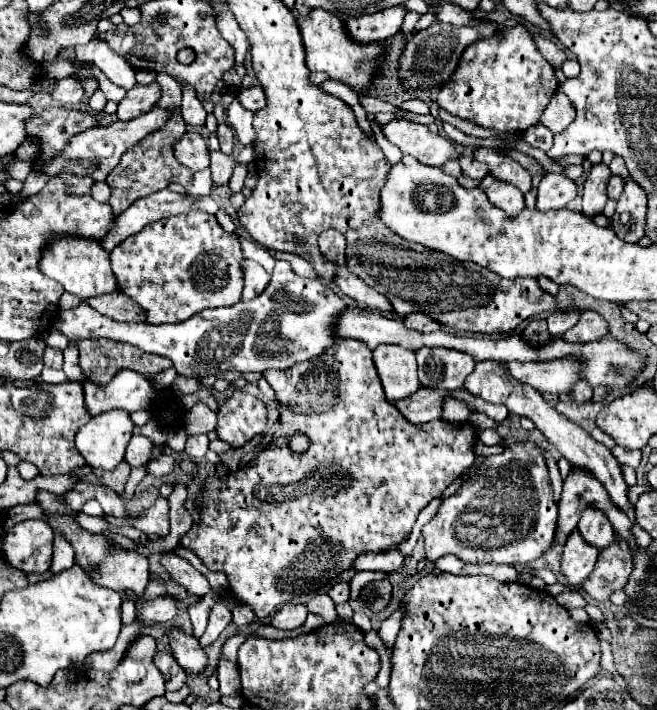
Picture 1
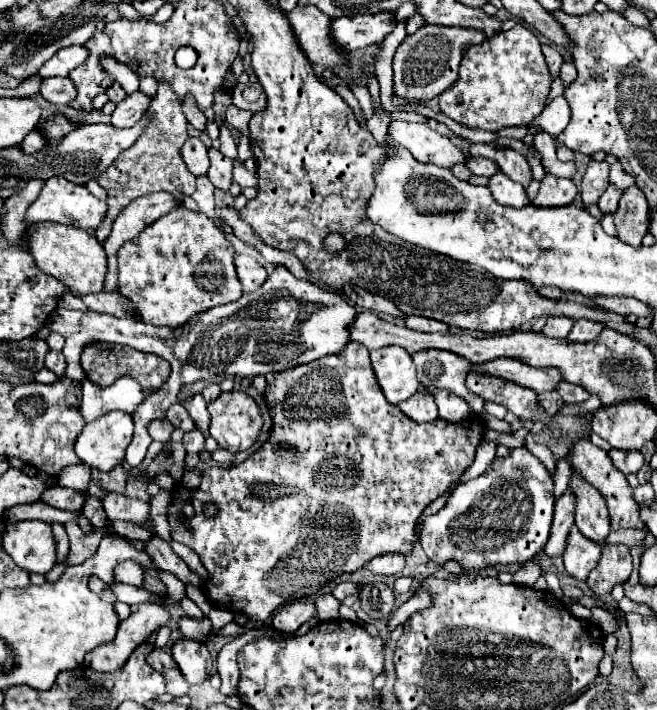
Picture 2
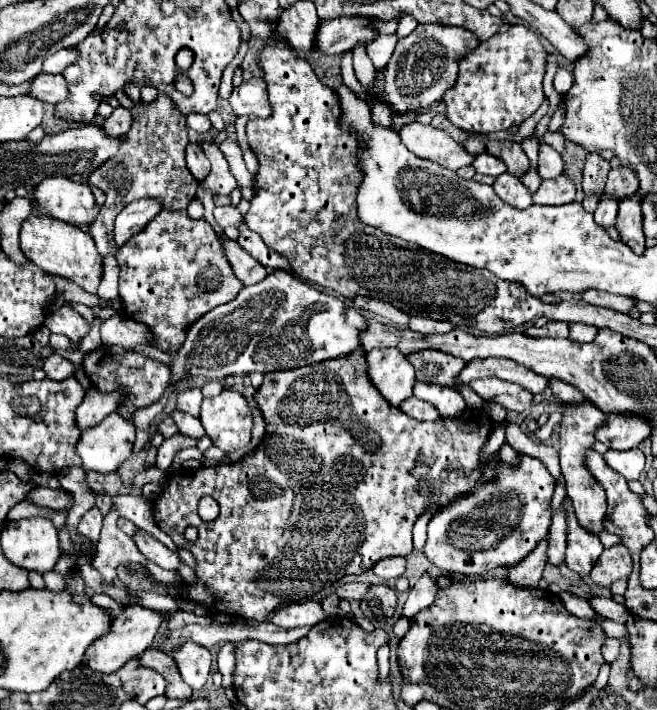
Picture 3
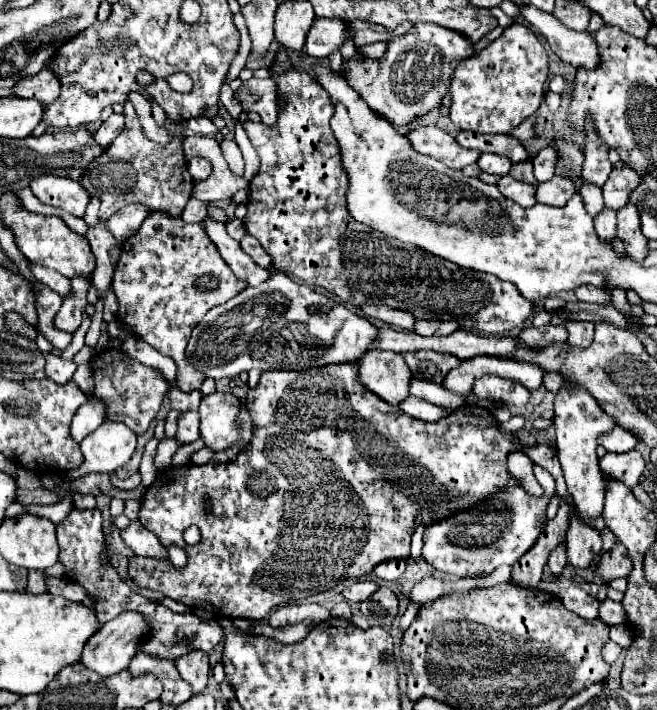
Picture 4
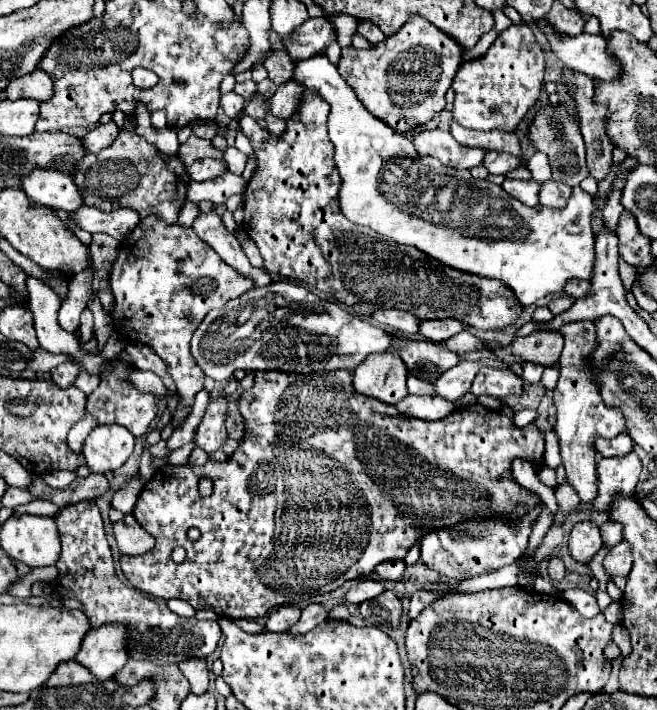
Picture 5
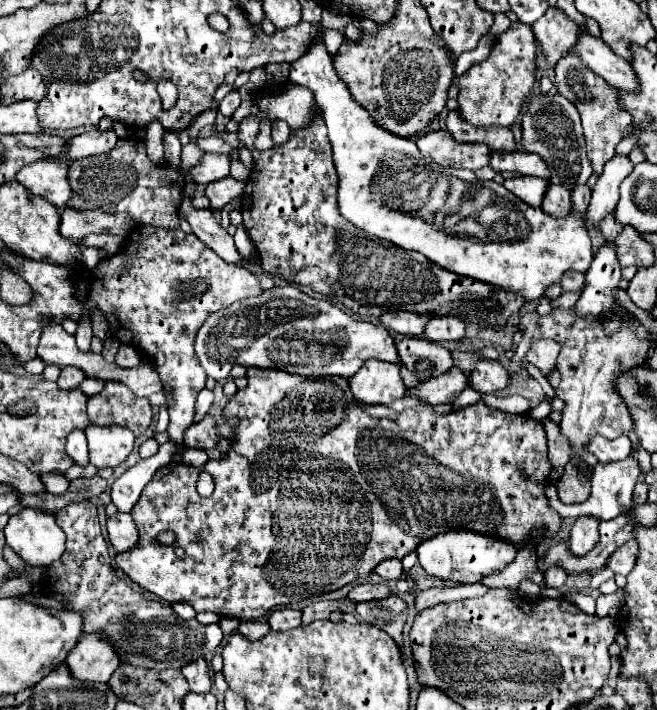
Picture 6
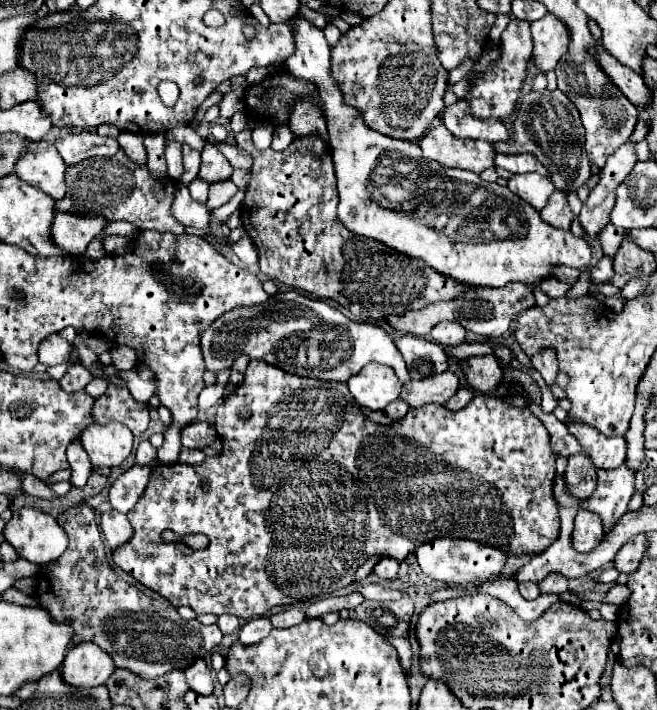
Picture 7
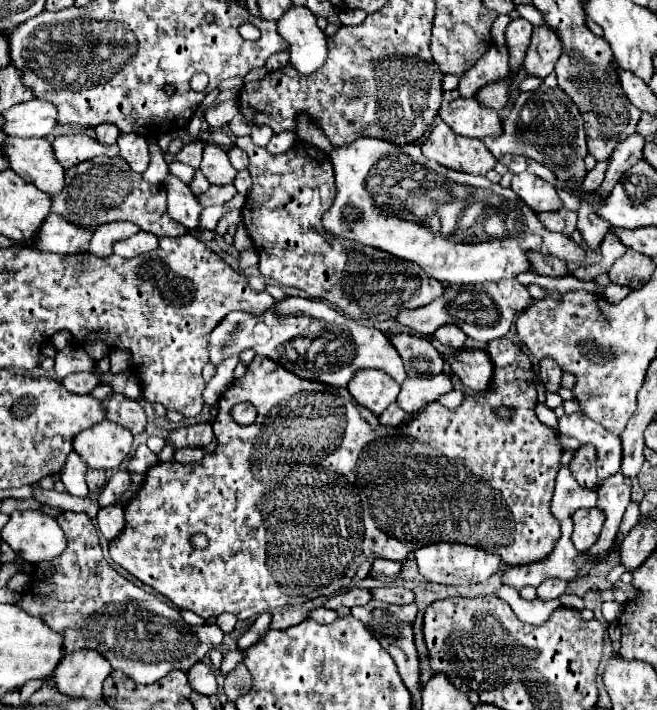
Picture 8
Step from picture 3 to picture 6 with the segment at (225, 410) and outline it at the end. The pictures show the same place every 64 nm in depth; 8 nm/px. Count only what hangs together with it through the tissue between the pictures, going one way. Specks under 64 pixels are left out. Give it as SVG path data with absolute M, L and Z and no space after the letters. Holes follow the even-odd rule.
M204 418L196 426L192 426L192 430L188 430L188 442L184 446L208 450L208 448L214 448L214 438L218 444L220 434L216 428L216 418Z

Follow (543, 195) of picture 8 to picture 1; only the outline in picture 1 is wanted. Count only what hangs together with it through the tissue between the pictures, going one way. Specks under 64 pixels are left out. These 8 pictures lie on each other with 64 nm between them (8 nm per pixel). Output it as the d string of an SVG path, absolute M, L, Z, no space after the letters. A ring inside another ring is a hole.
M484 176L480 180L480 190L486 192L488 200L496 204L496 208L504 210L508 216L518 216L524 210L524 194L512 184L500 182L492 176Z

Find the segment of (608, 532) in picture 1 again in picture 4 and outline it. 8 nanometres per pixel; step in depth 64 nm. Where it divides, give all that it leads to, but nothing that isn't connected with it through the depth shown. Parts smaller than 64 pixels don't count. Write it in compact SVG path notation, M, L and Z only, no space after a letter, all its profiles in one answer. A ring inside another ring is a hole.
M566 382L566 388L556 394L554 412L556 412L554 426L556 426L558 460L562 464L568 492L574 498L576 512L582 516L582 520L592 524L604 510L604 492L606 492L604 478L600 476L598 458L596 458L596 438L602 432L614 428L616 420L610 418L586 390L568 382Z

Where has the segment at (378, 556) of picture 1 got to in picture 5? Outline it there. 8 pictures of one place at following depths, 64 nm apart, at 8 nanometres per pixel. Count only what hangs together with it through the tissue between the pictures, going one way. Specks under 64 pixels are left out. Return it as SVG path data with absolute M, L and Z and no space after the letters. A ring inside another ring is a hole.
M386 560L382 564L376 566L376 574L382 578L382 580L388 580L388 582L396 582L402 578L404 574L404 560Z

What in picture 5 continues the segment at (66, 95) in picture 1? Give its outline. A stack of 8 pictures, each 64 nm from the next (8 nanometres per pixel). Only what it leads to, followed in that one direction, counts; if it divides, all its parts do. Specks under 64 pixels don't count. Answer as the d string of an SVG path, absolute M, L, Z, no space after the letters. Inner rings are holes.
M38 68L22 78L12 80L4 92L10 100L34 98L38 102L46 102L52 98L52 78L46 76L46 72Z

